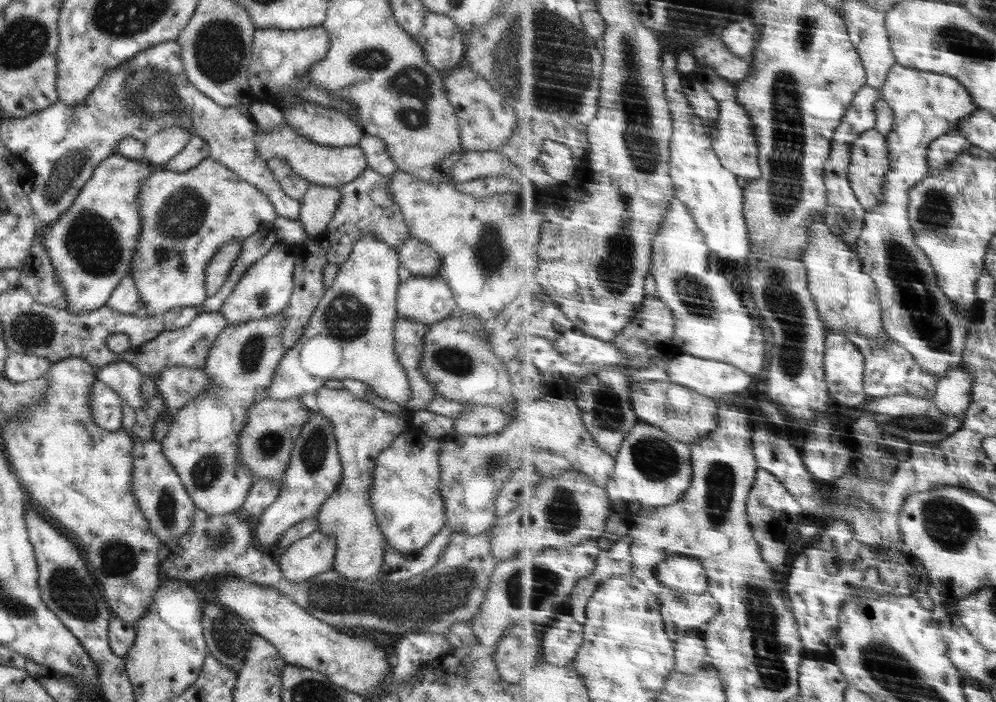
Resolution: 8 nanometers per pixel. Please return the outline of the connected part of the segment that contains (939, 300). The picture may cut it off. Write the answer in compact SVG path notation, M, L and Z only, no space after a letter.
M896 64L888 76L887 83L880 89L887 104L890 104L894 112L894 128L888 135L890 142L890 156L892 156L891 170L886 175L886 201L882 201L878 207L868 209L866 213L866 226L860 240L858 253L864 262L868 274L875 277L880 288L880 300L884 308L884 324L888 334L898 341L904 348L910 350L917 362L927 372L932 372L941 380L950 370L955 370L964 364L967 342L970 339L968 330L972 317L962 314L954 300L950 299L940 287L938 271L932 265L932 259L928 253L916 241L914 227L912 227L911 192L918 182L926 179L930 174L931 162L928 158L930 146L941 136L958 129L962 118L970 118L974 112L980 110L974 95L970 89L958 80L957 77L940 74L932 71L923 71L903 64Z

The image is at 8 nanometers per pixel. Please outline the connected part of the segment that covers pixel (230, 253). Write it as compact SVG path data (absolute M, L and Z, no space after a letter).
M226 242L214 256L212 260L208 262L208 268L206 268L206 293L208 296L214 296L222 283L226 281L228 273L236 261L236 257L240 255L241 242Z

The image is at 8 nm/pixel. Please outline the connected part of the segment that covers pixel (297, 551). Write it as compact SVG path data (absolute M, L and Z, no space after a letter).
M320 530L290 544L280 554L280 570L292 582L306 582L328 570L334 571L336 537Z

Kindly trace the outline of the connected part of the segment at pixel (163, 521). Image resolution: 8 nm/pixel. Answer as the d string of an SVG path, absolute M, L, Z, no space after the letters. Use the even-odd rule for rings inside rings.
M160 441L134 444L132 451L134 451L132 489L139 499L144 519L150 521L150 529L156 533L156 538L160 539L161 544L171 543L176 537L188 533L197 509L176 469L166 459Z

